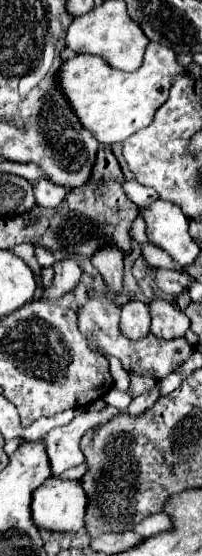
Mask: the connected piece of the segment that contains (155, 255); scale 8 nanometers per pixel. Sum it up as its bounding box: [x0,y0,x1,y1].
[142,244,184,272]

